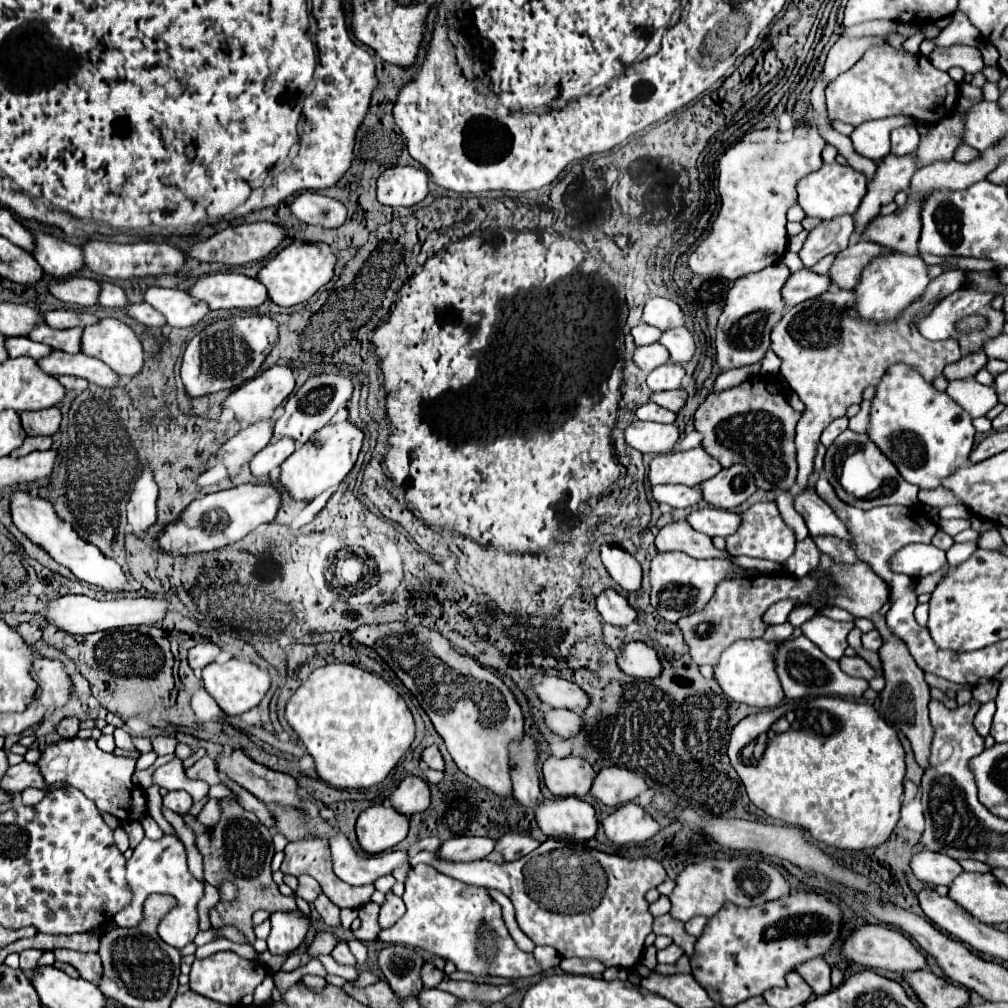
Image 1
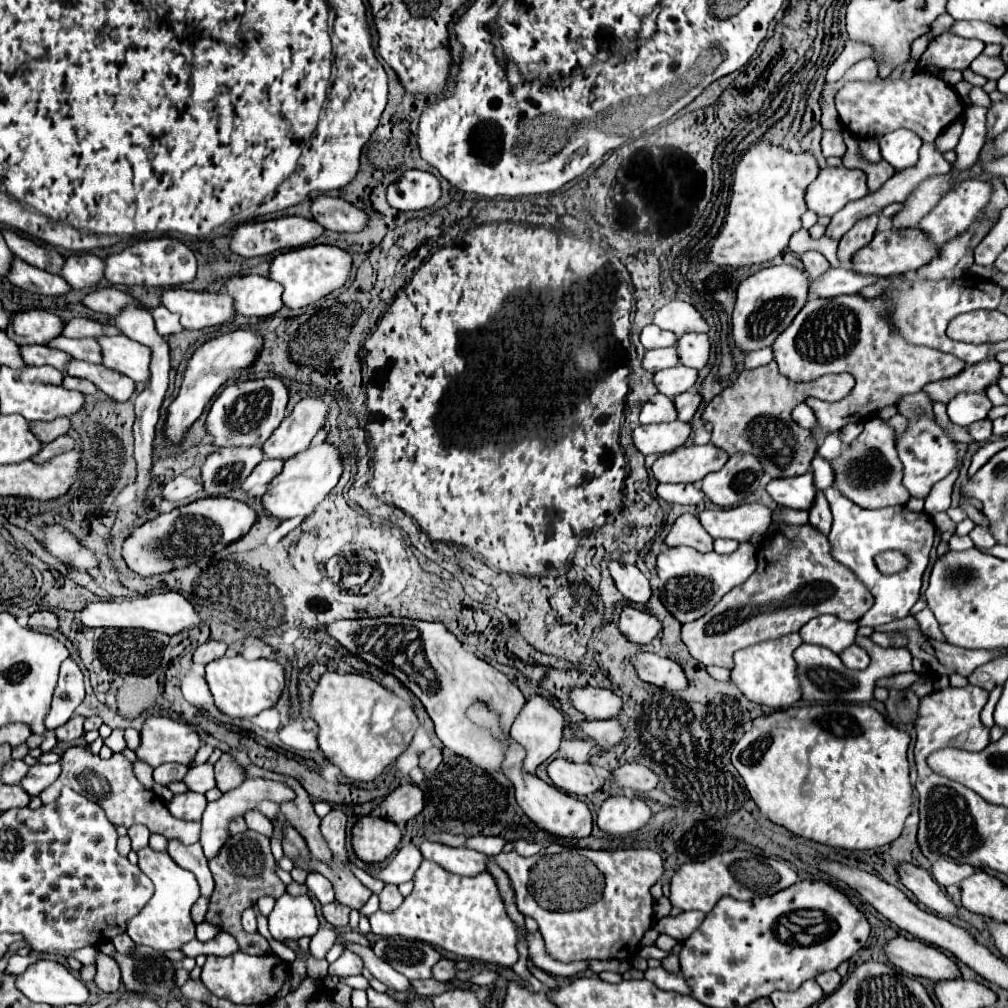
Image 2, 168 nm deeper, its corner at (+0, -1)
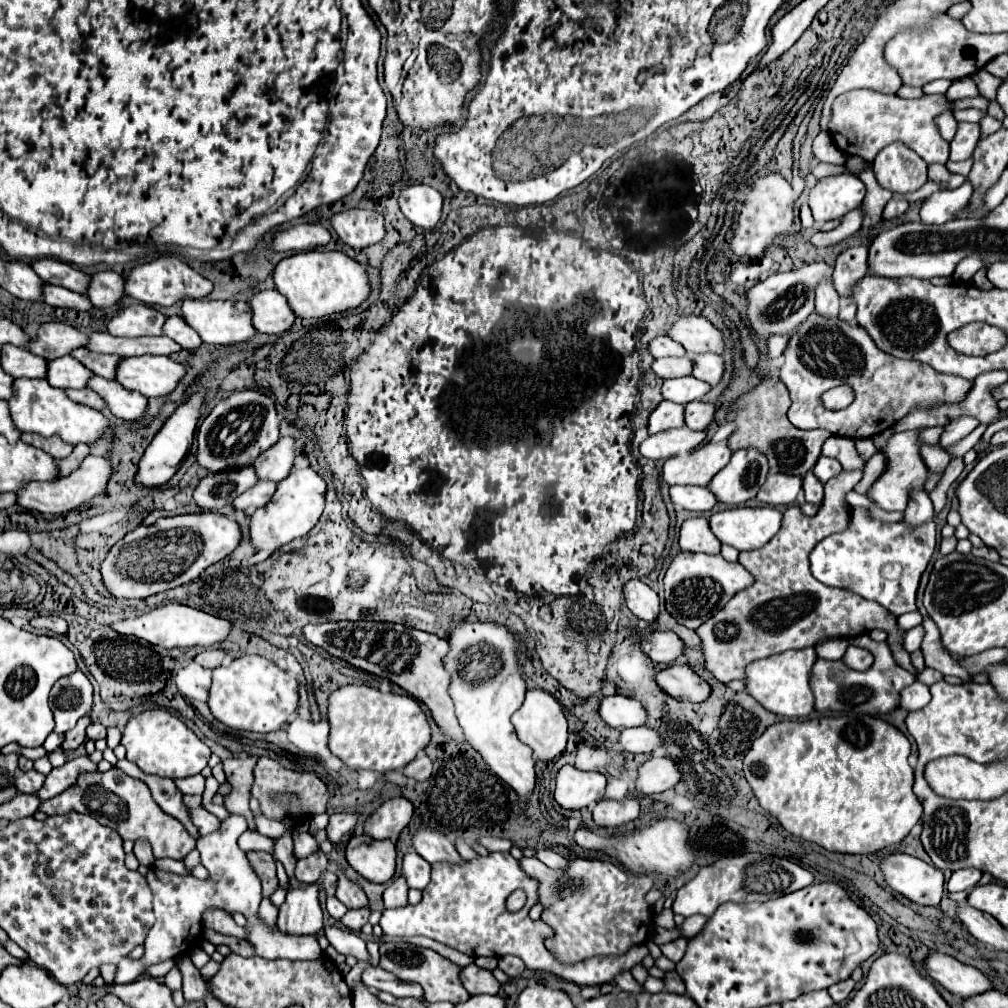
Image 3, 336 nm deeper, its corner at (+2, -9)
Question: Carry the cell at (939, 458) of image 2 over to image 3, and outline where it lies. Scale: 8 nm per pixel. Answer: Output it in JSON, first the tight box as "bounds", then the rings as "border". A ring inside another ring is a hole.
{"bounds":[905,490,933,526],"border":[[[913,490],[911,496],[909,496],[909,504],[907,504],[907,510],[905,510],[905,522],[917,526],[925,520],[931,520],[933,518],[933,504],[927,496],[925,490]]]}

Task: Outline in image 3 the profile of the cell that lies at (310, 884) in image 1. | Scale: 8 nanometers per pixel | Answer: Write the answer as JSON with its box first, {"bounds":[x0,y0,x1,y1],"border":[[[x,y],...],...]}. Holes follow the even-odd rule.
{"bounds":[327,896,347,920],"border":[[[329,896],[329,898],[327,898],[327,912],[329,912],[335,920],[339,920],[339,918],[347,912],[347,908],[345,908],[335,896]]]}

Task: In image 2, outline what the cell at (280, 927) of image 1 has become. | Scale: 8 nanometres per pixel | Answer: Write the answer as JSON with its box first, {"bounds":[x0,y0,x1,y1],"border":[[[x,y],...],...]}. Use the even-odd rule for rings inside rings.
{"bounds":[269,892,319,940],"border":[[[285,892],[269,914],[269,932],[275,940],[299,940],[301,936],[313,936],[317,928],[319,920],[309,894],[291,896]]]}

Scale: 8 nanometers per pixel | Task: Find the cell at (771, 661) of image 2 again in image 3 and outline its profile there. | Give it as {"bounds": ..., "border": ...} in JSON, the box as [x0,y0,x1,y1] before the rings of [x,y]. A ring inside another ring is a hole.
{"bounds":[745,648,817,718],"border":[[[813,648],[787,650],[769,658],[755,660],[745,670],[745,690],[773,714],[781,714],[785,718],[805,718],[813,712],[813,692],[809,688],[809,672],[813,660],[817,660]]]}

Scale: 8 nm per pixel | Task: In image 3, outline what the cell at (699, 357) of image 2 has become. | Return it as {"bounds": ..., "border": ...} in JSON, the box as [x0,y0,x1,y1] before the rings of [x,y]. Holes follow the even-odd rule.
{"bounds":[691,352,723,386],"border":[[[705,352],[705,354],[693,354],[691,356],[693,362],[693,376],[715,386],[721,376],[723,376],[723,360],[717,354]]]}

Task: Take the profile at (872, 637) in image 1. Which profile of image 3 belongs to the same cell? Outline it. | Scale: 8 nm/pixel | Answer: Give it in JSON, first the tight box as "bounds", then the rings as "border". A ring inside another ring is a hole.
{"bounds":[901,626,923,654],"border":[[[921,626],[903,632],[903,636],[901,636],[901,646],[903,646],[903,650],[909,652],[909,654],[915,652],[915,650],[919,650],[921,638],[923,638],[923,628],[921,628]]]}

